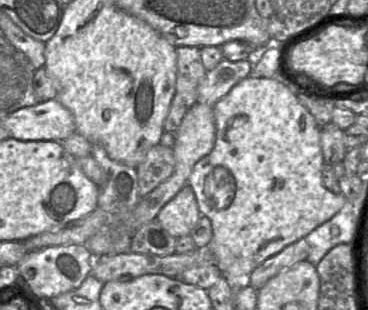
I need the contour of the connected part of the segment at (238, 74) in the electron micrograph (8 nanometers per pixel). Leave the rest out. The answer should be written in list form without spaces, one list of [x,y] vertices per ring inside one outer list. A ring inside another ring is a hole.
[[[223,59],[216,67],[206,71],[197,88],[197,102],[213,106],[239,81],[250,75],[252,64],[248,59]]]

